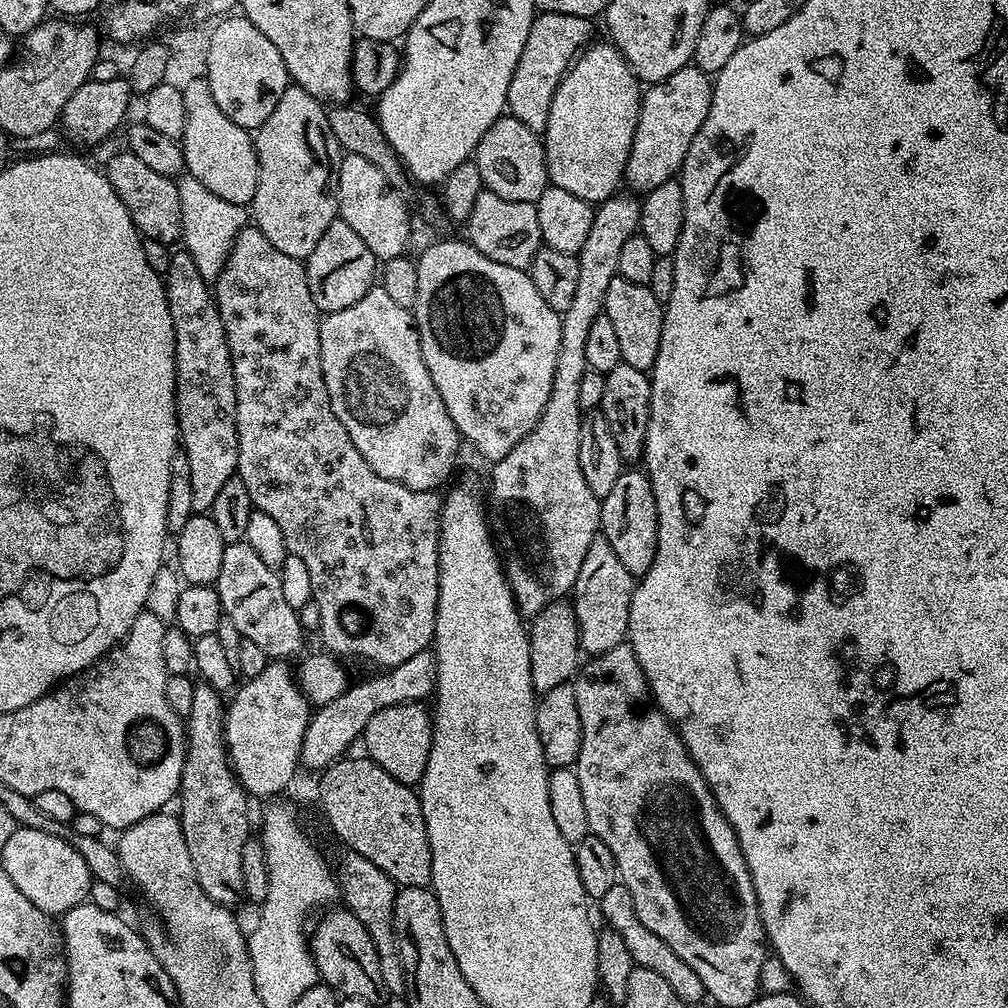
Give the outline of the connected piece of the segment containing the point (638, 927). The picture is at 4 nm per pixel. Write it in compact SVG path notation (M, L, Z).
M618 882L610 886L610 891L602 894L598 901L598 908L604 915L603 923L622 934L622 942L626 942L626 950L630 950L633 965L654 970L654 974L666 978L666 982L670 982L670 990L674 990L674 994L678 994L678 998L682 998L690 1006L696 1006L700 999L705 999L702 978L698 978L698 974L690 970L690 966L686 966L686 962L682 962L682 958L678 958L678 954L674 954L674 950L670 950L670 946L666 946L666 942L658 938L658 934L654 934L654 930L646 930L646 926L642 926L642 918L638 918L634 910L634 898L630 898L630 890L626 890L624 884Z

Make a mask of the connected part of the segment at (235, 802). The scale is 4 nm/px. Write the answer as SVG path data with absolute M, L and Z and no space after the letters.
M197 683L190 714L186 717L186 751L178 793L178 819L186 838L186 850L190 850L190 862L194 862L198 886L206 890L215 904L236 906L244 896L242 850L250 839L250 797L228 759L228 747L224 744L225 715L226 704L221 693L215 692L209 684Z

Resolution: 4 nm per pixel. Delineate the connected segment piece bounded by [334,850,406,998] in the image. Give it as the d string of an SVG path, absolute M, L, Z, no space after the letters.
M347 850L341 851L341 853L340 861L335 861L334 864L334 875L343 907L354 913L358 922L362 922L362 926L366 926L370 938L374 938L374 946L378 950L378 962L382 966L382 978L386 981L389 997L403 997L406 992L406 978L392 921L398 885L385 872L378 870L378 866L374 866L374 862L370 862L362 854Z

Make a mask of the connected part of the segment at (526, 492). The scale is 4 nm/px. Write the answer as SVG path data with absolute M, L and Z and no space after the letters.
M617 191L615 196L604 200L593 211L590 234L586 234L586 242L582 242L582 250L578 254L578 290L574 290L574 302L570 302L570 310L562 314L562 346L558 346L558 366L554 370L554 386L550 390L546 410L542 410L534 430L530 430L530 434L526 434L526 438L522 438L522 442L518 442L518 446L506 454L506 458L491 465L492 481L488 484L488 492L486 488L490 527L502 553L504 575L512 587L516 606L528 618L537 616L546 606L561 601L567 597L564 596L567 592L569 595L575 589L578 570L582 570L582 562L586 559L586 550L590 550L590 542L594 542L600 532L601 497L596 496L590 486L586 486L586 478L582 478L582 465L578 463L582 415L578 390L582 386L582 374L589 367L586 362L586 338L590 334L590 326L594 326L594 318L601 316L604 311L606 289L618 274L622 246L631 236L637 235L639 227L640 200L627 191Z

